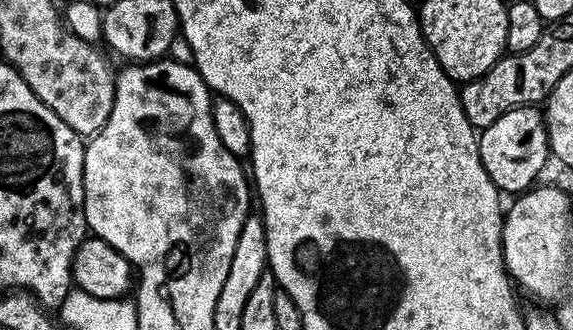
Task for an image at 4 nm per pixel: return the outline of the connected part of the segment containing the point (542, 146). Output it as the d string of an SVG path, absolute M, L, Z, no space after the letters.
M532 105L520 106L501 114L495 124L480 131L477 147L483 168L487 168L487 176L491 176L498 191L506 195L520 195L538 181L536 178L540 176L545 161L550 161L551 158L544 113L536 105Z

